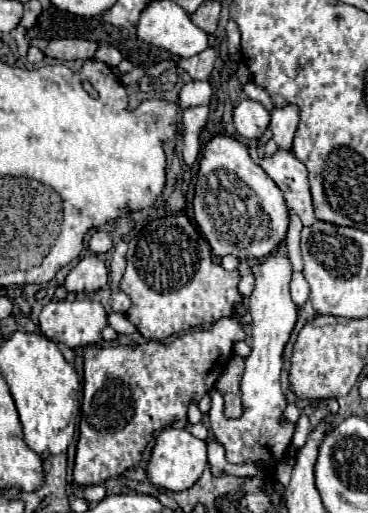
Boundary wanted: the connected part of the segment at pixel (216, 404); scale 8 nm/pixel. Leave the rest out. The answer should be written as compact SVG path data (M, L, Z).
M273 253L261 265L253 265L251 271L257 279L257 285L255 285L255 289L249 297L249 311L251 311L251 317L253 317L253 347L251 347L251 353L245 357L245 373L243 373L243 379L241 379L243 415L239 419L227 419L223 415L222 395L214 388L210 392L211 411L209 411L209 417L211 417L211 431L213 431L215 439L223 443L229 463L257 463L265 471L269 471L269 477L271 477L273 475L271 471L275 469L275 465L287 455L287 451L291 447L295 427L297 427L293 421L287 421L283 417L287 401L285 401L285 395L281 391L281 381L279 381L279 375L281 375L281 369L283 369L283 351L285 351L285 345L287 345L289 335L291 335L291 331L295 327L295 321L297 321L297 307L295 307L295 303L291 301L291 295L289 295L291 263L289 263L287 257L283 257L279 253Z

